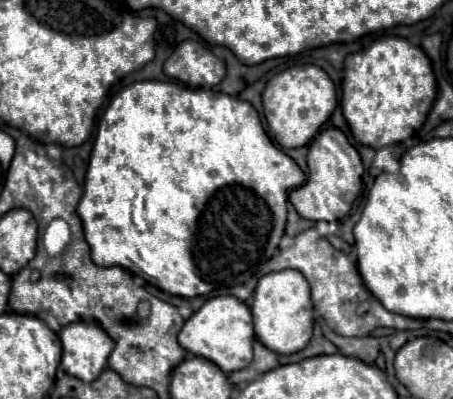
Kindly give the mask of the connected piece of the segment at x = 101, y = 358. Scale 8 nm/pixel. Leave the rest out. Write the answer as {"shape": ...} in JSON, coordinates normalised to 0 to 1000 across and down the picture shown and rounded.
{"shape":[[[166,805],[135,825],[139,860],[135,925],[188,960],[210,955],[227,935],[254,855],[214,805]]]}

